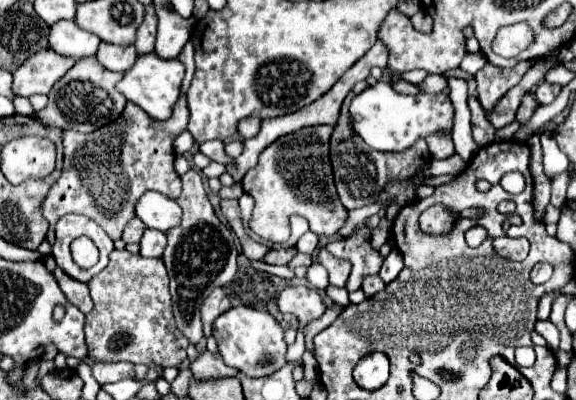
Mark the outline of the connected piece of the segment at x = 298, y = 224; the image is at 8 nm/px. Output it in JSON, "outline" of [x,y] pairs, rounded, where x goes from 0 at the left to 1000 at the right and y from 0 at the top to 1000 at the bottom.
{"outline":[[[509,538],[509,543],[505,543],[505,593],[502,593],[502,603],[498,603],[495,613],[488,613],[488,618],[509,618],[509,613],[516,608],[516,598],[519,598],[526,583],[533,583],[533,578],[536,578],[533,553],[530,553],[526,543],[519,543],[519,538]]]}

